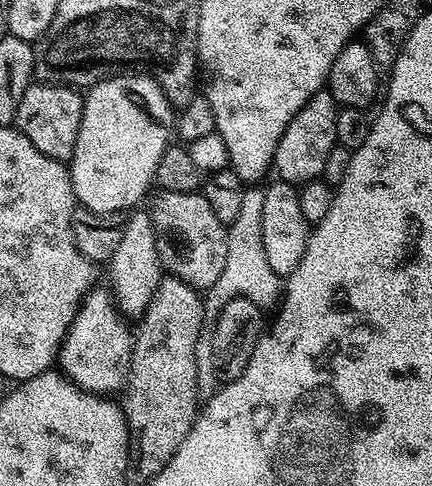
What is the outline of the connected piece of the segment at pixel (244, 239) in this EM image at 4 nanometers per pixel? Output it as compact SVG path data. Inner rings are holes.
M260 188L245 189L242 196L242 209L238 216L227 227L228 243L226 244L226 268L218 276L212 287L211 297L220 298L221 303L232 298L244 298L259 304L261 307L275 307L282 298L282 278L270 268L266 260L266 248L262 244L262 200L264 191ZM257 189L257 190L256 190Z

